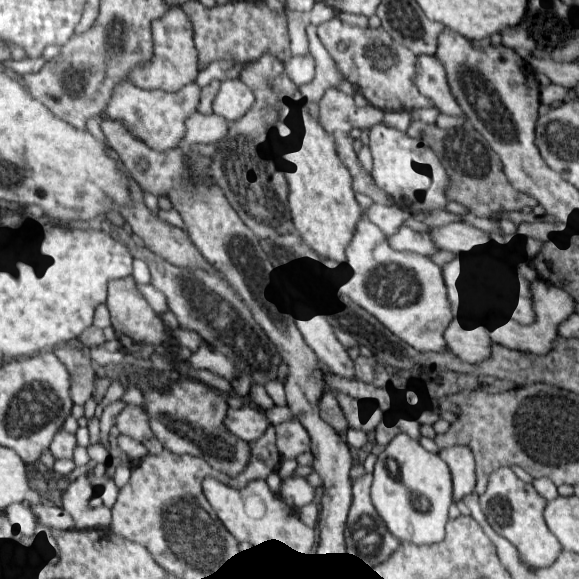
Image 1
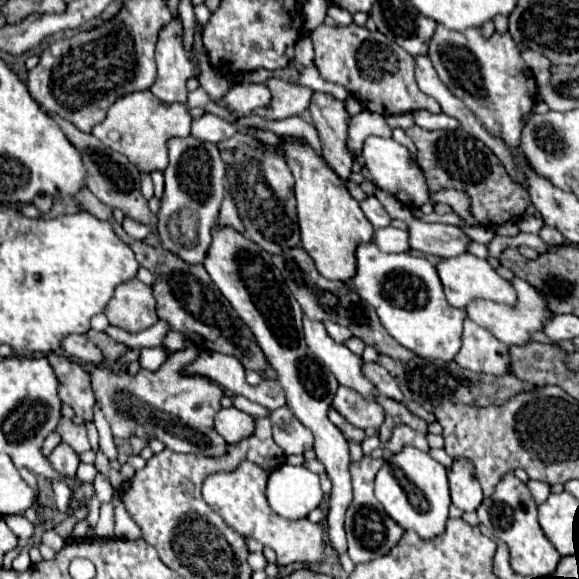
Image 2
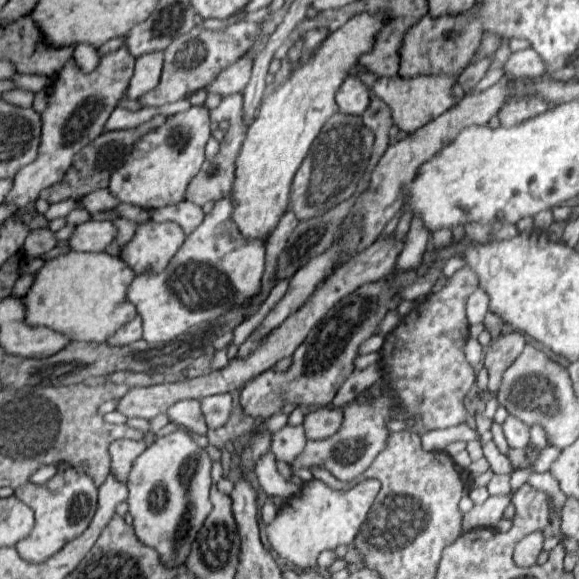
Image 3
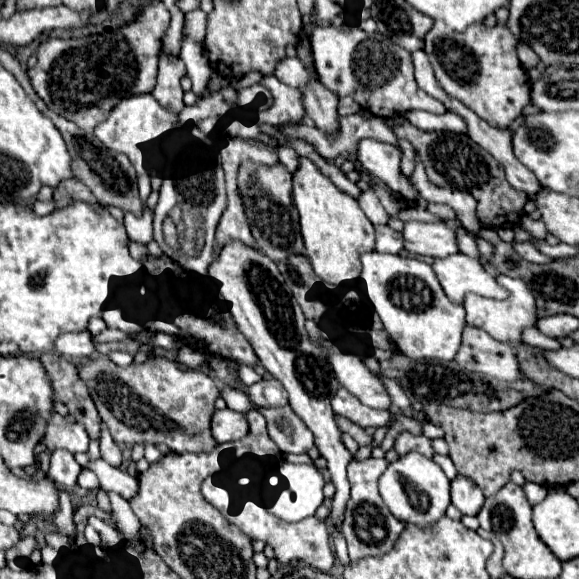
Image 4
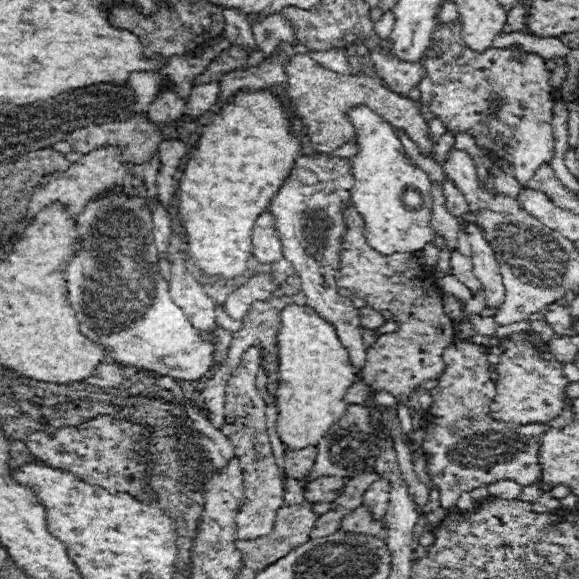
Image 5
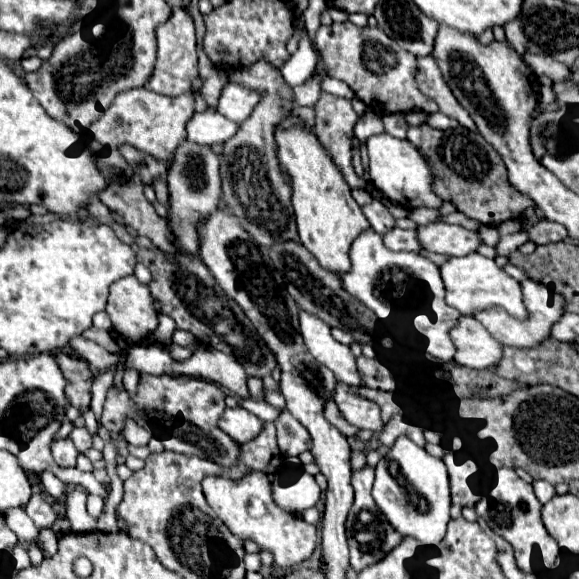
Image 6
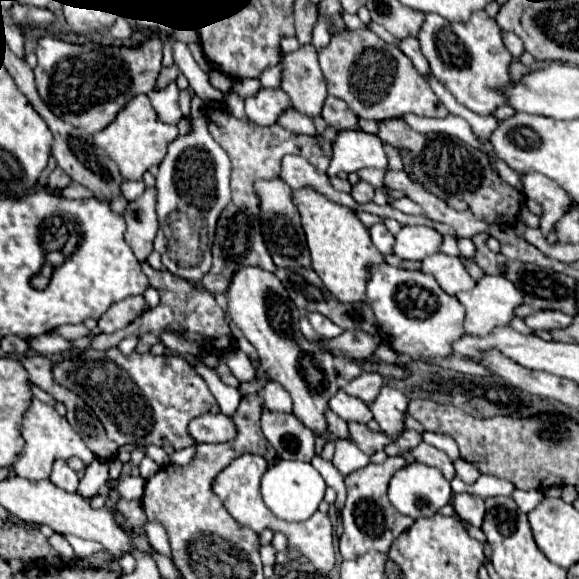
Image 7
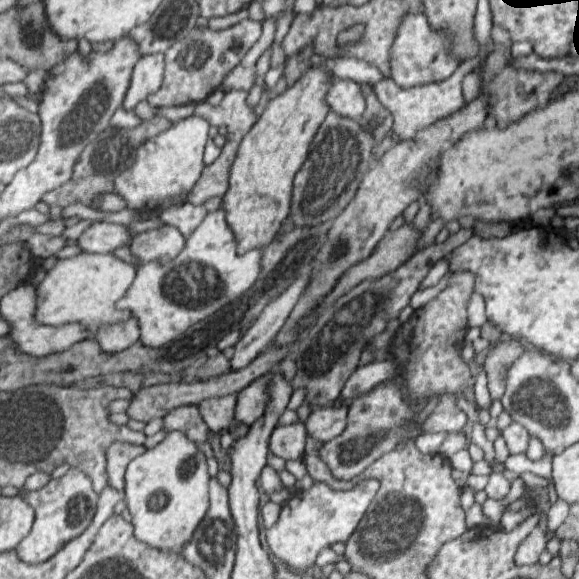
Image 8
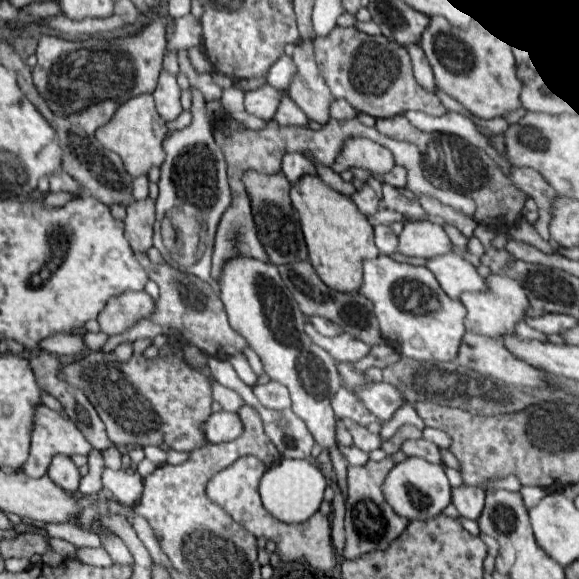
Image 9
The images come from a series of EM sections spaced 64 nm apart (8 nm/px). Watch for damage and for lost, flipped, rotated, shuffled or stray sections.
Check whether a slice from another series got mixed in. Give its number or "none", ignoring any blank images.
5

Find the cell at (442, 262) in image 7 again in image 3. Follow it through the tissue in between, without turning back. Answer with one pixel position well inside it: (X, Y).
(83, 295)

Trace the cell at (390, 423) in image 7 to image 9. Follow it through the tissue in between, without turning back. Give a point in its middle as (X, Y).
(381, 398)

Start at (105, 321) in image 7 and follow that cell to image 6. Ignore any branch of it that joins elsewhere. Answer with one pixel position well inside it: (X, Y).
(132, 316)

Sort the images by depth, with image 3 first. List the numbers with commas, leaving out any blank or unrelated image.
3, 8, 1, 6, 2, 4, 9, 7

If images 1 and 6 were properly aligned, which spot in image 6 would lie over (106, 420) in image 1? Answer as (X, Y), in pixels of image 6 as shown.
(106, 420)

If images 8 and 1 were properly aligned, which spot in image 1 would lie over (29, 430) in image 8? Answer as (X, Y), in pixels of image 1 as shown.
(549, 430)

